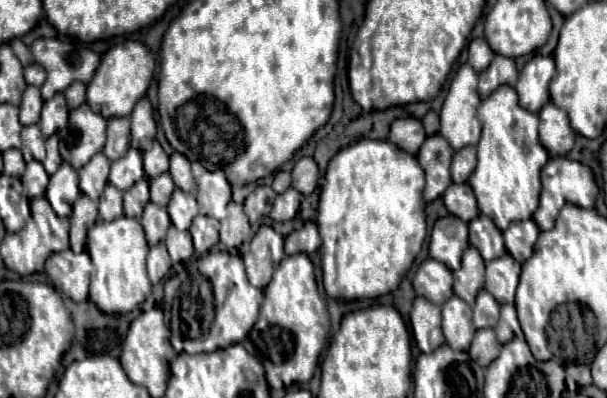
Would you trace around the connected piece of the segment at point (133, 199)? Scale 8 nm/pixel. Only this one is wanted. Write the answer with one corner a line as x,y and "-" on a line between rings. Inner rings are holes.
141,178
136,182
131,190
123,194
123,202
125,202
125,216
139,220
143,214
143,206
149,202
148,180

